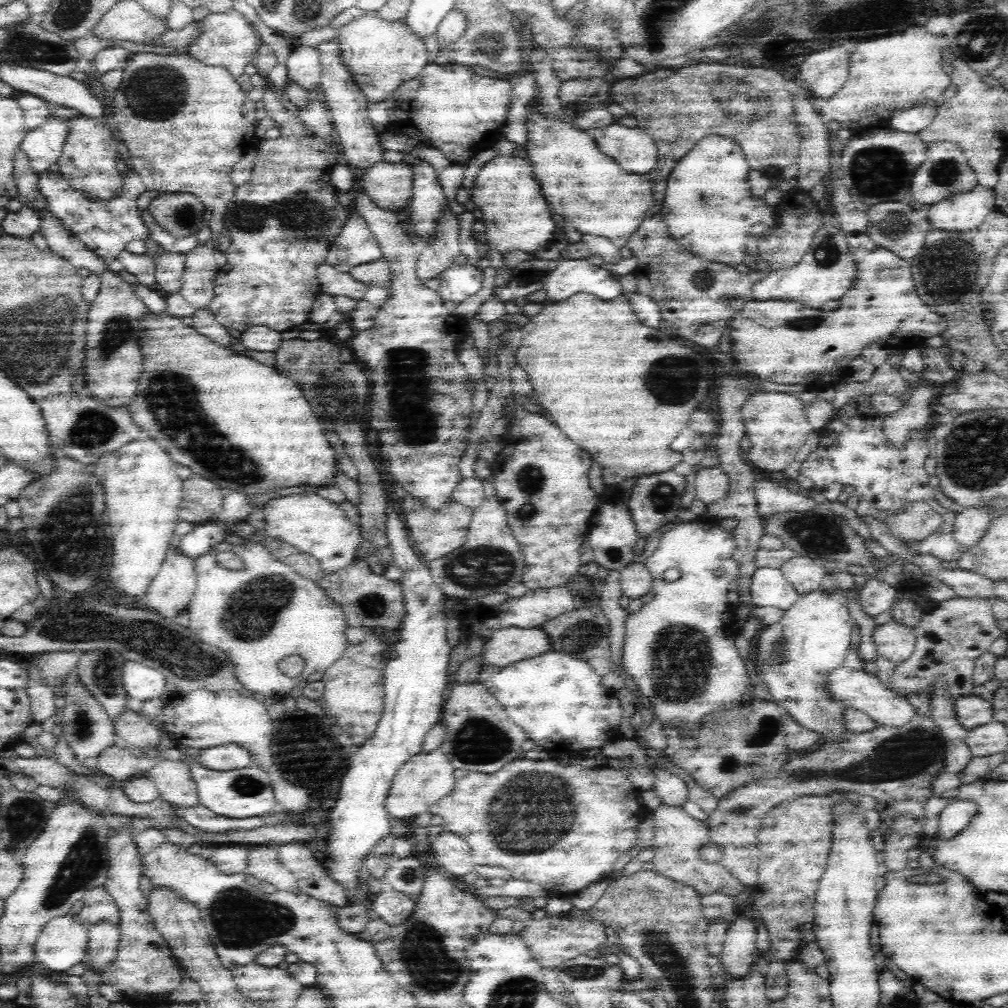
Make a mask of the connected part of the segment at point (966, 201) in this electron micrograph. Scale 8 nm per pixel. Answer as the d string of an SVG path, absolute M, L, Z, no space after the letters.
M977 185L970 192L954 194L930 205L929 223L936 230L968 232L978 228L998 207L993 189Z

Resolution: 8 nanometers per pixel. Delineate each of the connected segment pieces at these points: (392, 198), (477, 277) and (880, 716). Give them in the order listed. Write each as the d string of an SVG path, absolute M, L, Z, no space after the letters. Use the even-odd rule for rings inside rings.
M382 160L359 173L357 186L372 199L376 207L398 212L406 208L412 200L412 184L414 184L414 169L408 162L389 163Z
M454 262L437 276L440 283L438 296L444 303L462 304L466 298L472 298L482 290L482 278L483 268L478 269L468 262Z
M838 666L829 675L829 682L826 689L830 693L830 698L838 699L847 707L865 712L877 724L877 726L893 726L900 728L906 726L918 716L918 711L914 709L912 703L904 697L894 694L874 675L867 672L855 671L849 667Z

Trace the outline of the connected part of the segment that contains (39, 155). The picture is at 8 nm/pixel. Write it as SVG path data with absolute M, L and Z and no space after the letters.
M49 118L38 128L29 130L21 142L21 151L28 157L30 168L38 173L47 172L62 154L68 123L62 118Z

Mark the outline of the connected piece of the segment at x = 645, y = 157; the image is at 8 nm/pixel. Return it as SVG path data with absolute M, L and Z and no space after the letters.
M614 122L602 128L587 130L587 133L596 140L602 154L614 158L624 170L646 174L656 168L656 143L640 128L620 126L618 122Z

